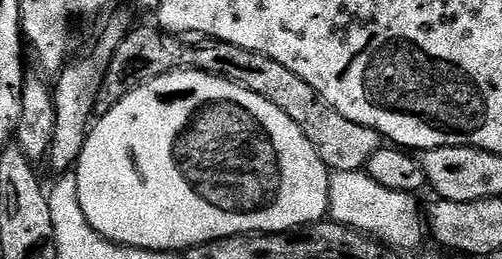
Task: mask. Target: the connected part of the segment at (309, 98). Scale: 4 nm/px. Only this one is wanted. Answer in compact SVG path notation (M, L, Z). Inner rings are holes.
M138 27L135 31L126 31L122 36L122 41L117 49L109 56L104 67L104 91L111 95L111 100L117 101L125 97L130 91L137 89L139 83L147 83L156 77L164 77L173 71L206 71L210 75L223 75L226 79L238 83L242 87L247 87L249 91L254 91L258 95L263 95L277 110L283 111L288 118L294 120L299 127L305 131L306 136L314 140L322 160L326 166L339 171L361 171L365 168L369 159L368 153L376 154L384 147L384 136L375 127L365 127L348 117L344 117L334 110L329 103L323 101L318 92L314 89L314 84L306 83L294 71L289 71L280 61L268 57L259 51L249 51L235 43L223 43L209 35L201 35L195 31L185 33L175 33L165 29L149 31L146 27Z

